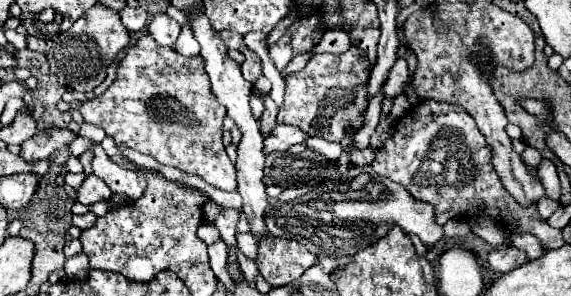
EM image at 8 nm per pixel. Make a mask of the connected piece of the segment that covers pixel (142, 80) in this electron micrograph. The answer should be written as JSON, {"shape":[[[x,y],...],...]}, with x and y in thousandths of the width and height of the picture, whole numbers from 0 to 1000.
{"shape":[[[257,108],[222,162],[198,284],[177,324],[149,338],[138,378],[149,412],[177,426],[205,486],[261,520],[289,561],[345,588],[384,642],[415,642],[412,554],[387,486],[394,358],[373,338],[356,189],[317,189],[282,162]]]}

